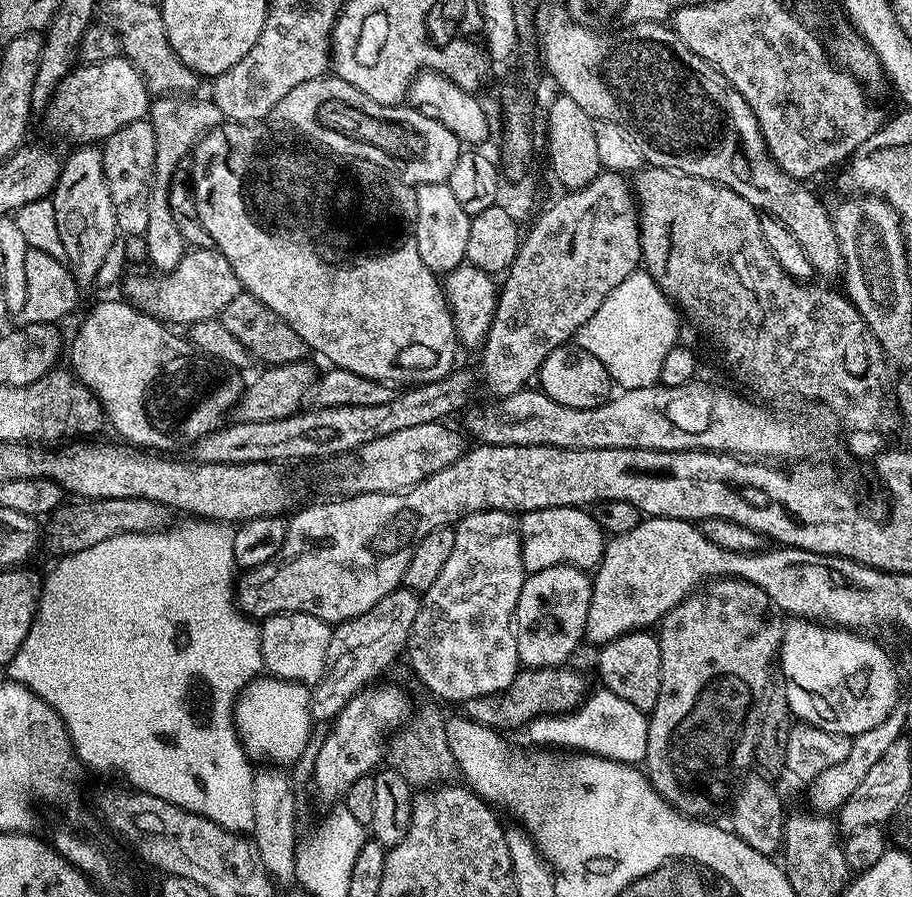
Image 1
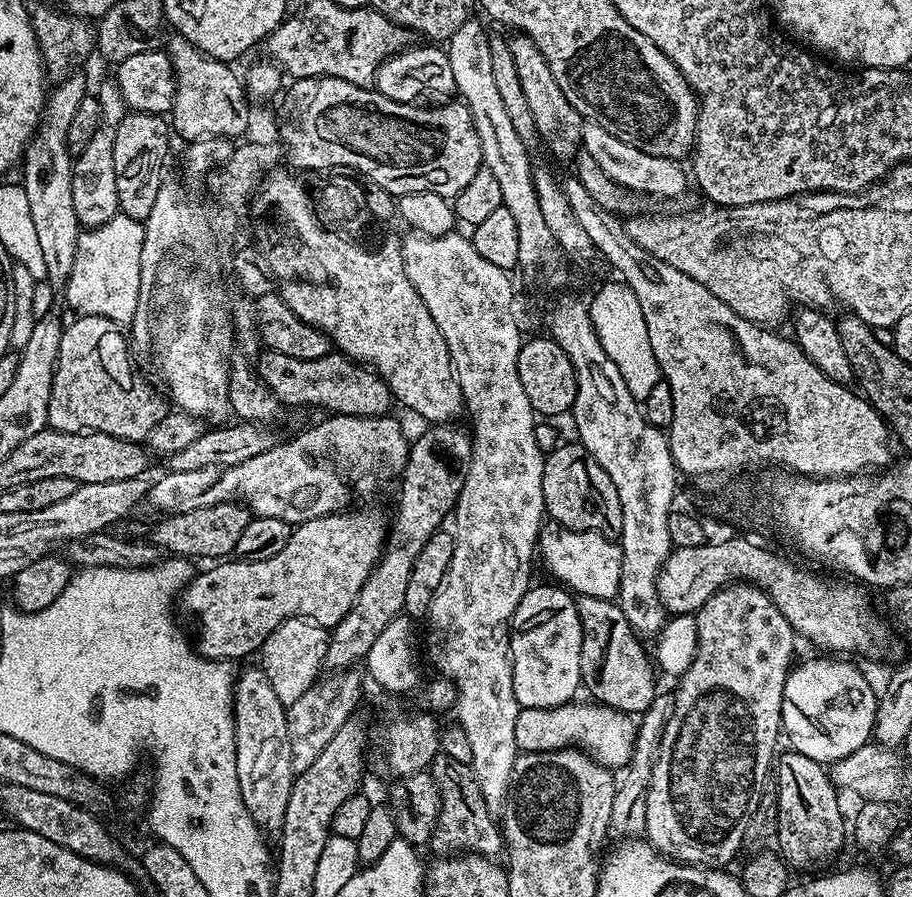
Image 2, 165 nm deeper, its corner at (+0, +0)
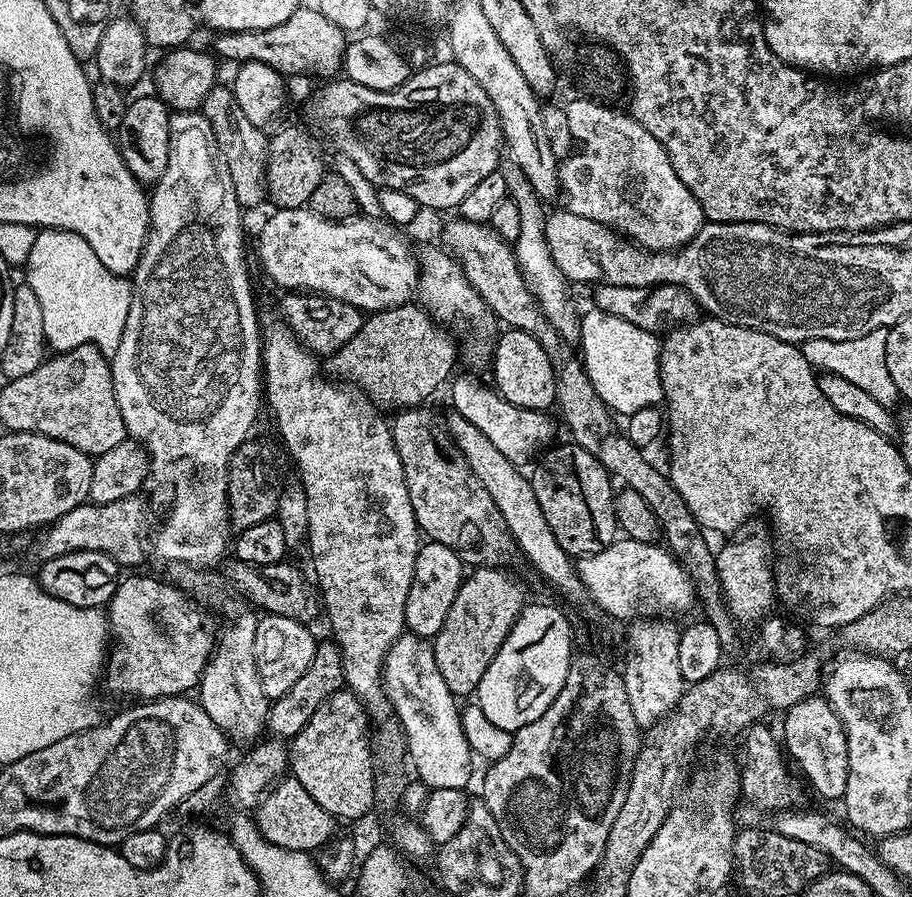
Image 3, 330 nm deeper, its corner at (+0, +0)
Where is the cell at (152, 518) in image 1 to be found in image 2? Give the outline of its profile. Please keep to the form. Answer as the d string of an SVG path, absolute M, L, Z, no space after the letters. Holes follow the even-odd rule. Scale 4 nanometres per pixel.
M227 500L226 502L218 502L212 506L202 506L201 508L185 507L185 512L181 510L173 511L165 520L160 520L152 528L152 536L150 535L151 543L165 553L171 554L176 558L197 558L208 560L204 562L216 562L221 558L228 558L233 555L238 546L238 538L242 538L242 530L246 530L250 513L243 503L235 500Z

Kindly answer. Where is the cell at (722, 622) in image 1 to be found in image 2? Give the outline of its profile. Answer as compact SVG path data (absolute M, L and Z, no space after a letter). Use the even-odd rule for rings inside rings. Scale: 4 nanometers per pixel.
M743 582L730 584L727 588L719 588L700 607L699 612L695 613L695 617L697 622L697 653L694 654L693 664L679 676L680 689L674 692L672 696L672 713L666 722L666 730L662 734L662 742L654 762L654 774L650 778L650 790L646 794L644 834L647 843L651 844L662 856L669 857L682 864L694 864L701 868L719 868L728 866L728 863L735 858L736 851L741 851L746 824L750 819L750 814L754 813L760 792L769 779L770 769L773 767L774 757L778 752L778 749L776 750L776 739L781 739L782 736L780 719L782 718L784 683L794 664L792 651L796 648L798 637L793 632L790 622L786 622L786 618L782 618L778 606L774 606L774 602L760 588L755 588L754 585Z

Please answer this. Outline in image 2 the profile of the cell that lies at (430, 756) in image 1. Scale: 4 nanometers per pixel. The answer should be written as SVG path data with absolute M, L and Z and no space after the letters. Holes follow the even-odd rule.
M438 754L432 760L430 771L440 791L440 817L436 823L436 829L432 832L430 848L433 848L436 854L475 854L489 858L499 857L499 852L501 855L505 847L502 829L497 817L491 816L486 810L486 802L482 798L482 790L478 790L478 782L472 773L471 764L463 764L449 756Z

